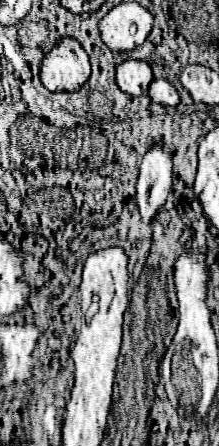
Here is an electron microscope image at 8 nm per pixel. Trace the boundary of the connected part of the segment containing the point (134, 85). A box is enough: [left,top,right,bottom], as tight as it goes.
[116,60,152,96]

